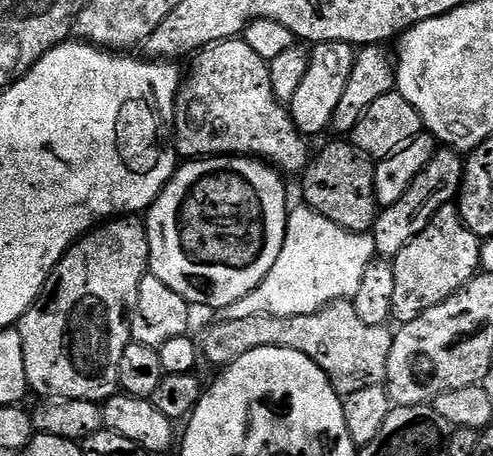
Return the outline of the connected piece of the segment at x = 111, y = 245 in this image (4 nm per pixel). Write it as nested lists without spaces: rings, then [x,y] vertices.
[[[118,216],[89,231],[84,238],[77,239],[72,248],[59,259],[57,266],[49,274],[45,287],[39,297],[33,301],[29,311],[24,314],[19,323],[23,336],[23,364],[27,364],[27,380],[29,389],[41,400],[64,400],[66,402],[96,402],[103,404],[119,390],[119,360],[123,360],[123,348],[131,341],[129,320],[139,300],[139,284],[143,276],[149,273],[149,232],[145,229],[144,221],[137,216]]]

